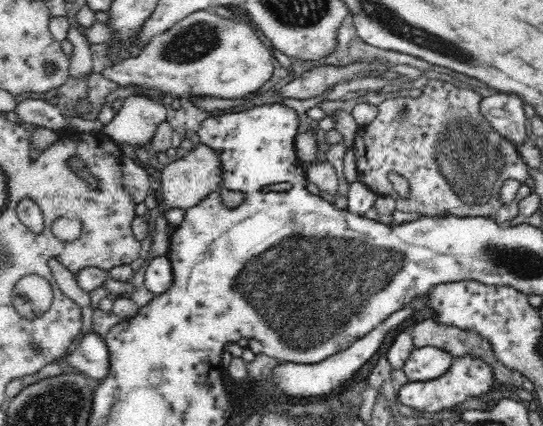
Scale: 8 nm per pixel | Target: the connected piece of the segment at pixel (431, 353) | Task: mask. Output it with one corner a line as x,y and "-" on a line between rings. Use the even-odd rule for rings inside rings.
432,345
415,348
402,367
409,382
429,381
441,377
451,365
453,354

